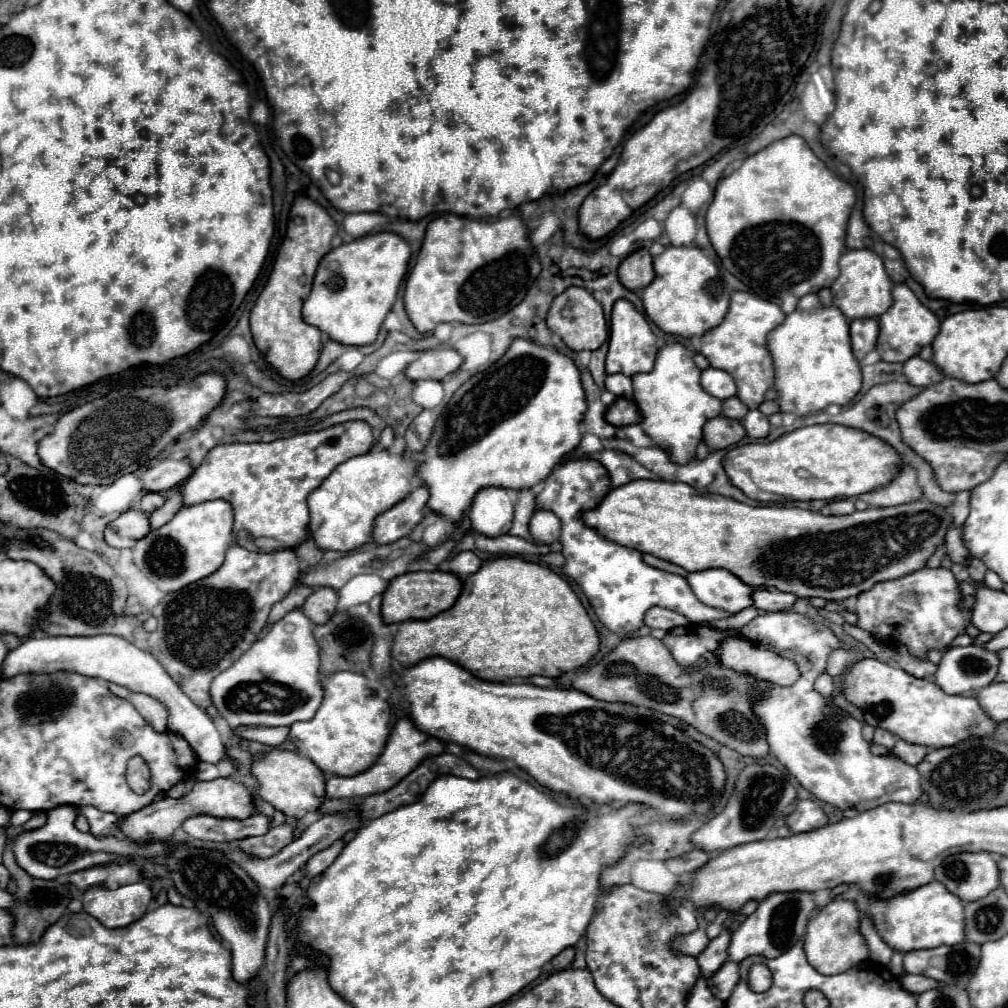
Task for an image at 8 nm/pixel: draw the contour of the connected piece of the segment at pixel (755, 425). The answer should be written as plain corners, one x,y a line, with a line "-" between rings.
758,409
748,411
748,415
742,421
748,437
752,439
764,439
770,433
770,425
768,425
768,417
762,415

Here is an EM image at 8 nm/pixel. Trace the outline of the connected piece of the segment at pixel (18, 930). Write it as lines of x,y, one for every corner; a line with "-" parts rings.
8,841
6,851
4,851
4,867
10,871
10,875
16,879
16,903
10,907
10,915
14,917
14,927
12,927
12,939
14,943
22,945
22,943
34,943
42,937
42,933
46,931
46,927
50,927
52,923
56,923
62,915
68,913
68,903
72,901
72,885
66,883
64,879
52,879
52,881
44,881
44,879
34,879
30,877
24,869
20,869
12,857
12,843

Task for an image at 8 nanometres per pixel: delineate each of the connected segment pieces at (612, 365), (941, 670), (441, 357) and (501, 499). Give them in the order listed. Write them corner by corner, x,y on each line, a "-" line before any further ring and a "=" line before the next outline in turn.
616,301
612,309
612,319
610,319
610,345
608,345
608,355
606,355
606,373
622,373
622,375
636,375
644,371
652,371
652,363
656,361
658,355
658,345
656,345
656,335
652,333
646,317
634,309
630,301
=
950,647
936,671
936,685
950,695
988,687
998,675
1000,657
984,647
=
436,347
422,353
420,359
412,361
406,367
406,377
412,381
420,379
436,379
442,381
446,375
458,371
458,367
464,363
464,357
450,347
=
486,487
484,491
478,491
468,517
472,529
484,537
506,535
514,519
514,507
508,499
508,491
500,487

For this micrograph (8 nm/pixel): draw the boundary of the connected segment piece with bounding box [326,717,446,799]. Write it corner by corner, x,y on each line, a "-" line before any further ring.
402,717
398,719
398,723
394,725
386,749
384,753
378,757
378,761
364,773
354,775
354,777
330,777
326,781
326,795
330,799
340,799
340,797
368,797
374,793
384,793
388,789
392,789
396,783
400,783
406,775
410,775
424,759
434,757
444,753
444,743
436,737
430,737
426,733
422,733
410,717

